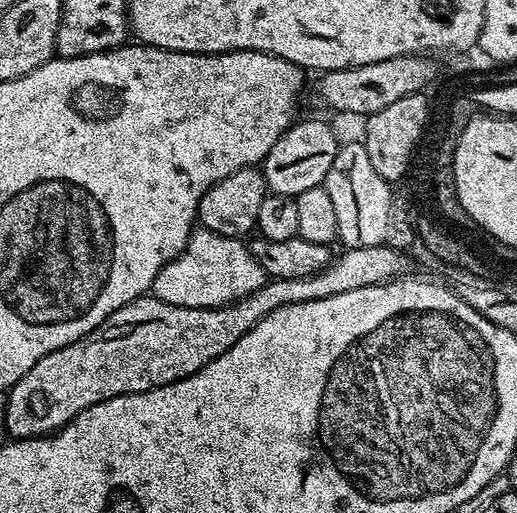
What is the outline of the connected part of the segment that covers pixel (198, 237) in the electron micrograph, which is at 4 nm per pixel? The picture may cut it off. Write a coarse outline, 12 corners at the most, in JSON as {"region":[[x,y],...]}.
{"region":[[193,230],[158,299],[224,307],[266,281],[243,238]]}

